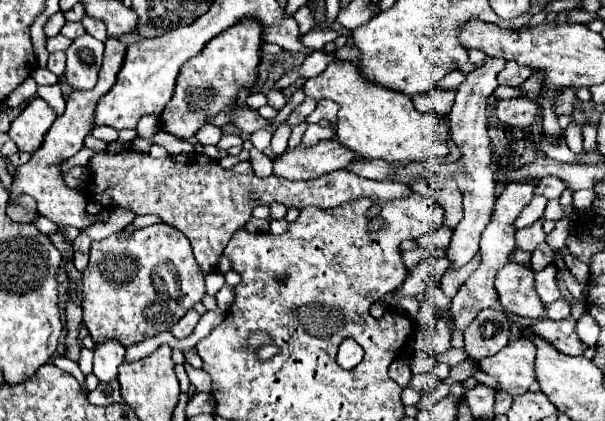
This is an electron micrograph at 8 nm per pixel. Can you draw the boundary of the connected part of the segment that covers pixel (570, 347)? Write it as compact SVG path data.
M572 315L562 319L562 321L542 319L536 325L522 329L522 337L532 339L534 335L538 335L538 337L542 335L544 341L548 341L560 353L570 355L570 357L578 357L578 355L582 355L586 351L586 345L576 335L576 319Z

